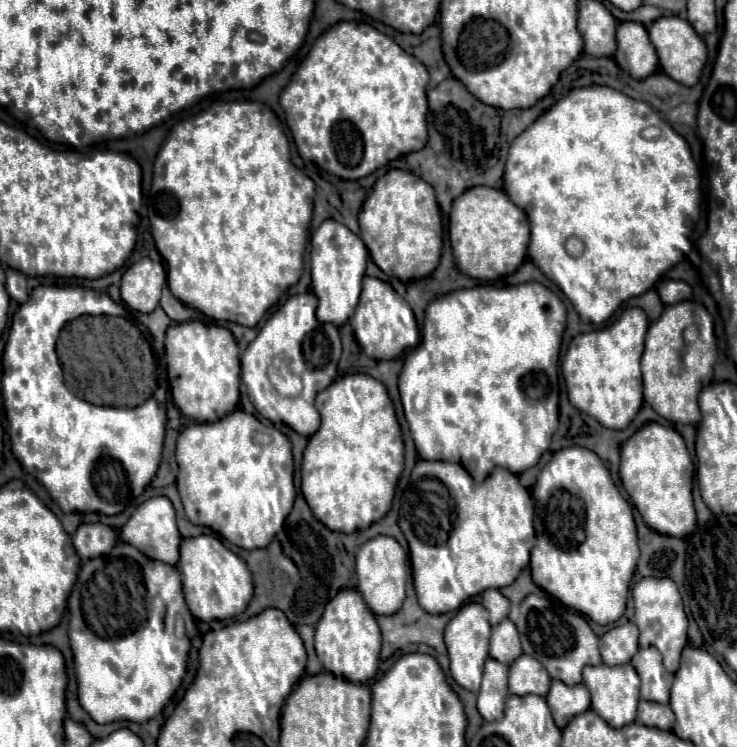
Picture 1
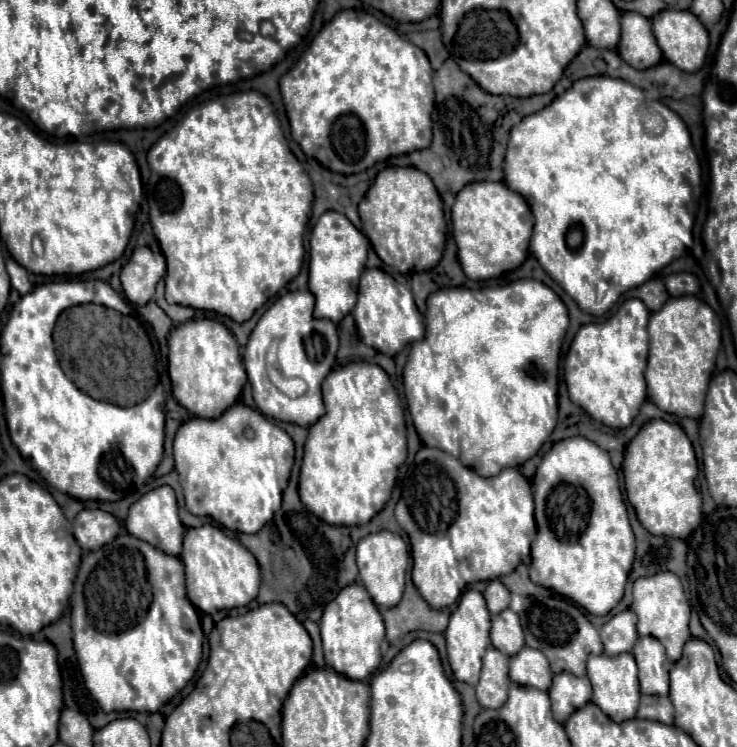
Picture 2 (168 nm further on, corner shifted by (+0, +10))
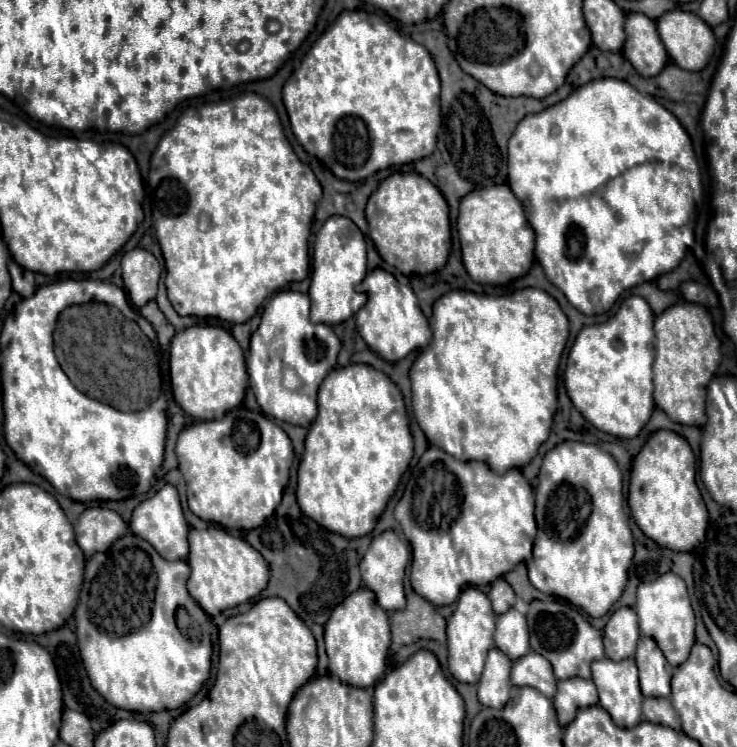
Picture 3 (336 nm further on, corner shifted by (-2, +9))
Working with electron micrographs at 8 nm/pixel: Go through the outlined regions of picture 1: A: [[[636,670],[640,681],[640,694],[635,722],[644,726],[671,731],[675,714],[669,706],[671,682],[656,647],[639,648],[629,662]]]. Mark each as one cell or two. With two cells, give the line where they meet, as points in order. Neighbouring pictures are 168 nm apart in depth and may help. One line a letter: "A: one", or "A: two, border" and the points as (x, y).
A: two, border (641, 699), (655, 701), (668, 704)

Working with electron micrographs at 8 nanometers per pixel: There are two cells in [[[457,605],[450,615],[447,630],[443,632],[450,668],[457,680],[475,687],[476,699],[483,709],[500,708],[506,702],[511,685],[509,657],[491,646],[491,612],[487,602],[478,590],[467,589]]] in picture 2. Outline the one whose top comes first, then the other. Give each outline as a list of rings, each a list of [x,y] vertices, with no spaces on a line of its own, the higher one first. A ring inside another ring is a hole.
[[[475,589],[464,591],[457,605],[450,615],[447,630],[443,632],[447,645],[447,660],[457,680],[476,687],[484,653],[491,646],[491,612],[488,610],[484,595]]]
[[[489,646],[483,656],[483,664],[475,696],[483,709],[502,707],[508,697],[511,681],[509,657]]]

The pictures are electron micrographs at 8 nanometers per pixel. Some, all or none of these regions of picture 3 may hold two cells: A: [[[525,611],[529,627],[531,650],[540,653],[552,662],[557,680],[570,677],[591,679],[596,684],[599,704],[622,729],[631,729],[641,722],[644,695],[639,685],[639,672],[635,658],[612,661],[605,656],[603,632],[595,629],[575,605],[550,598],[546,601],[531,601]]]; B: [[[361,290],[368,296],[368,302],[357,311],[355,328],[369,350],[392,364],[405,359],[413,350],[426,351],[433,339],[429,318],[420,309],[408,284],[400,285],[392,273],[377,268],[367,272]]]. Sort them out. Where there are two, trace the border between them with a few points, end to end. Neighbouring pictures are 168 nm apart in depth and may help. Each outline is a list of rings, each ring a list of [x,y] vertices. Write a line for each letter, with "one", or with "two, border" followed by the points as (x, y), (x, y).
A: two, border (605, 656), (595, 659), (590, 664), (591, 678)
B: one

